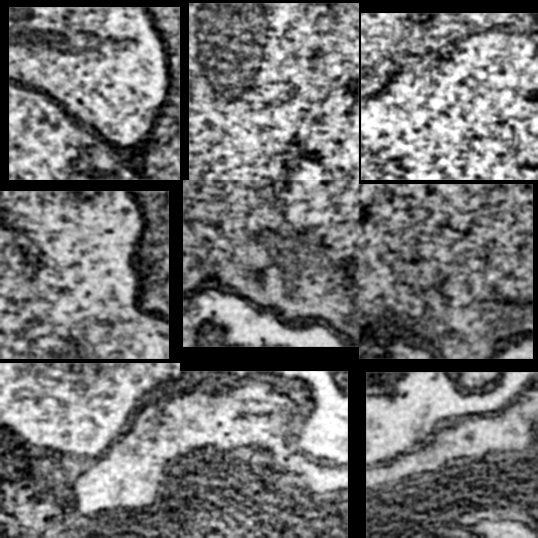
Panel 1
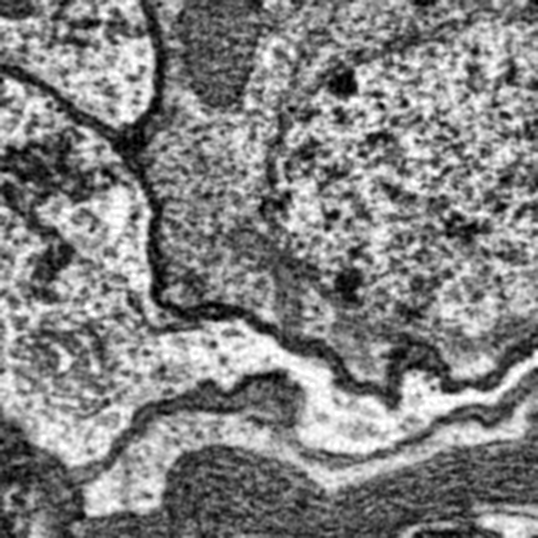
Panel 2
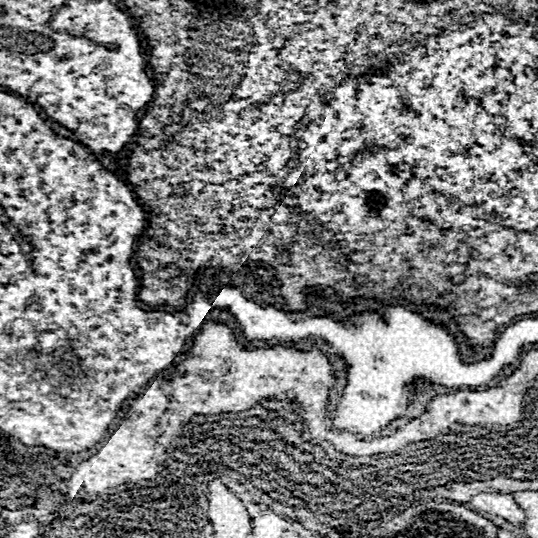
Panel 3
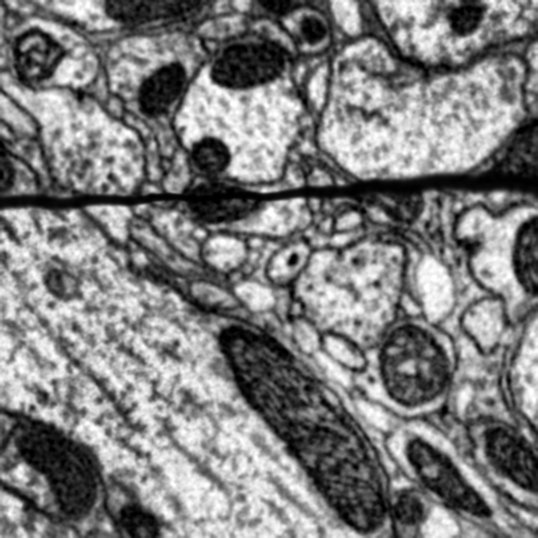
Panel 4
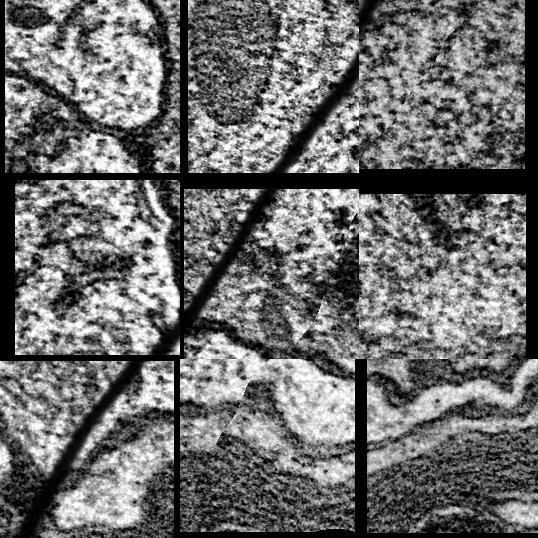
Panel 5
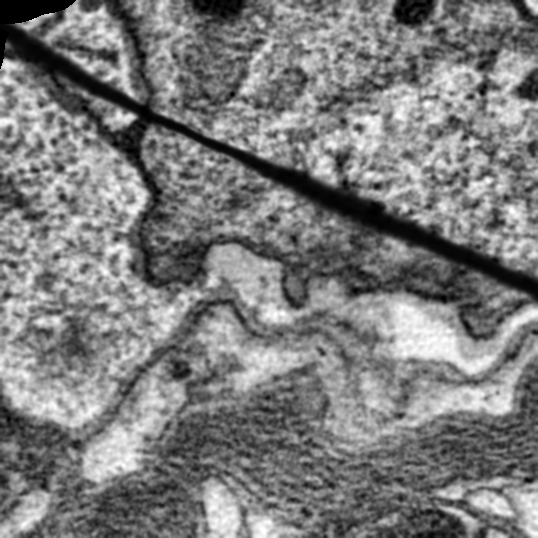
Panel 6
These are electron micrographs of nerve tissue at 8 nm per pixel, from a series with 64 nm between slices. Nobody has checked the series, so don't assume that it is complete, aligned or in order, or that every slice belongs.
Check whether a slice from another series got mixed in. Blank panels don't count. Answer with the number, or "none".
4

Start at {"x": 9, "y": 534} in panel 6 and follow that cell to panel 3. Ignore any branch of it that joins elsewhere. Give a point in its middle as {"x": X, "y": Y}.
{"x": 21, "y": 535}

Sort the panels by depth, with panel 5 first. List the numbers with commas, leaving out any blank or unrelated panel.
5, 2, 1, 3, 6

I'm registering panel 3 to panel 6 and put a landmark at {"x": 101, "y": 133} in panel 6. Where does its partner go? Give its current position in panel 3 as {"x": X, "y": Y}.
{"x": 87, "y": 159}

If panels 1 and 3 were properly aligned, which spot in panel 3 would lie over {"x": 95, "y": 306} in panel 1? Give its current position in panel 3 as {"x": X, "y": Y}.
{"x": 100, "y": 304}

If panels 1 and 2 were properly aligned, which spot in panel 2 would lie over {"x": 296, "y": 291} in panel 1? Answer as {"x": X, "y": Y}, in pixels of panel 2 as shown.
{"x": 293, "y": 303}

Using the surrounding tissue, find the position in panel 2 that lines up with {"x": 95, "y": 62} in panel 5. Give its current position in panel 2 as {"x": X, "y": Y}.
{"x": 89, "y": 53}

